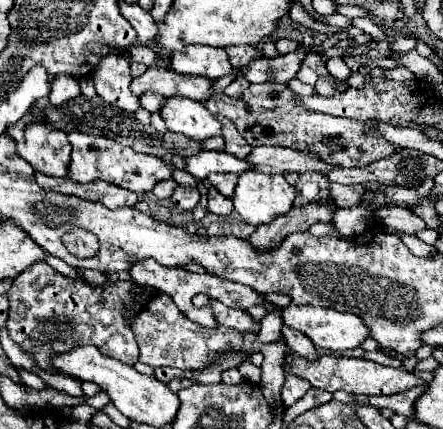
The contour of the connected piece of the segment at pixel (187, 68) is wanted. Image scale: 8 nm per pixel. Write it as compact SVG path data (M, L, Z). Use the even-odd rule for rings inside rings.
M187 46L185 52L173 52L171 68L179 74L199 74L211 80L227 76L233 70L225 50L207 46Z

